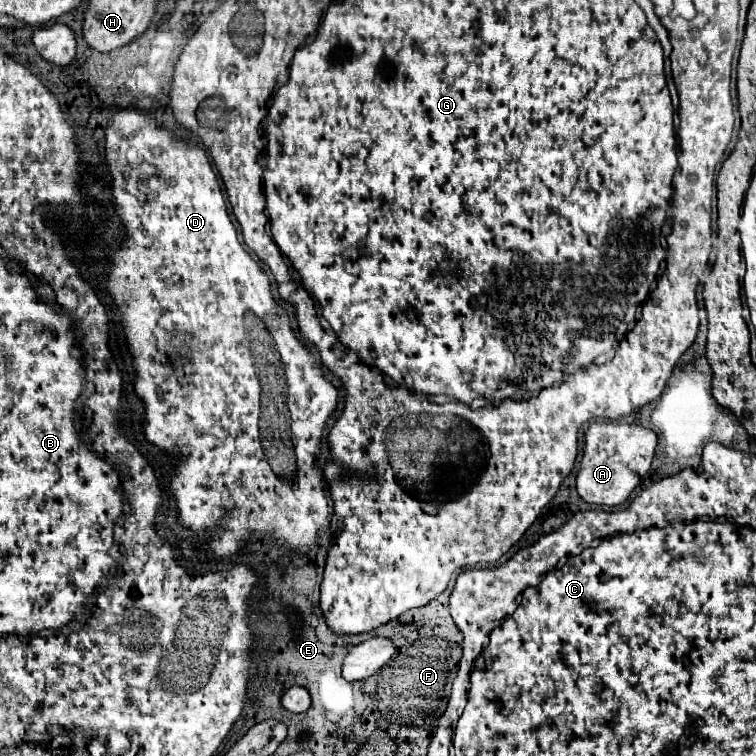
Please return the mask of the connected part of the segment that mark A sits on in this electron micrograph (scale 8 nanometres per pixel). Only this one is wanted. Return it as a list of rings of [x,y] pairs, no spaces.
[[[595,421],[585,433],[585,453],[577,475],[579,495],[593,505],[621,505],[651,469],[659,435],[641,425]]]

